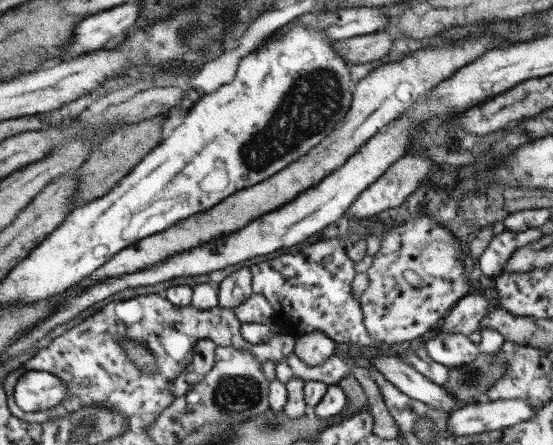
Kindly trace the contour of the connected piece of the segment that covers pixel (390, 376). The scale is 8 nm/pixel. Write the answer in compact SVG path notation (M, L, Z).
M377 354L371 365L401 393L422 401L433 409L442 409L445 413L450 413L453 403L458 400L449 395L442 386L435 385L395 356Z

